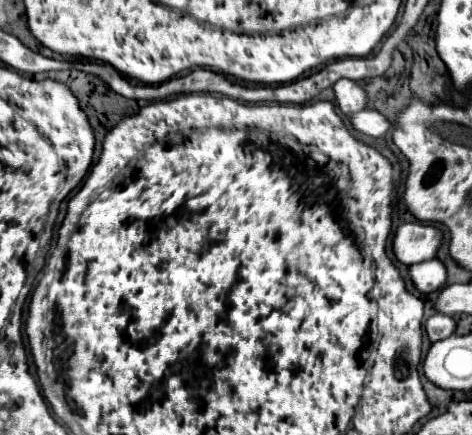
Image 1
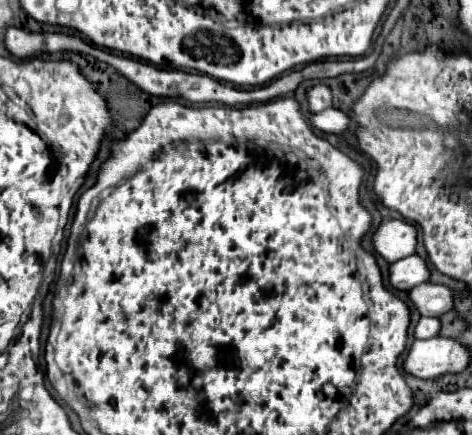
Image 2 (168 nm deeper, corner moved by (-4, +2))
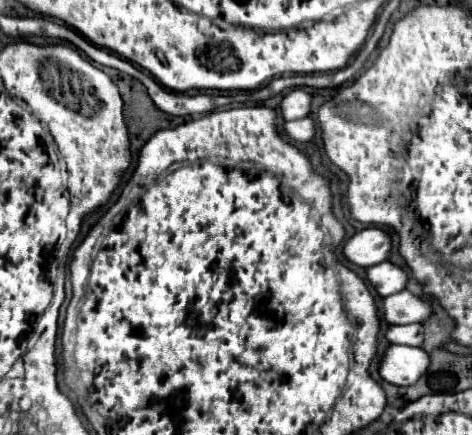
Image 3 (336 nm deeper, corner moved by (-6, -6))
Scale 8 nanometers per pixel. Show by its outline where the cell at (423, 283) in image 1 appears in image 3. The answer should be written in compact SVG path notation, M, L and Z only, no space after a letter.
M390 262L366 268L366 278L382 298L396 294L406 286L406 272Z

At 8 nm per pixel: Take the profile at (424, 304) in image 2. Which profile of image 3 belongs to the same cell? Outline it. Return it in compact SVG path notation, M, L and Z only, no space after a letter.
M408 290L396 292L392 296L386 296L380 310L382 318L388 324L412 324L422 322L426 316L430 316L430 300L416 298Z

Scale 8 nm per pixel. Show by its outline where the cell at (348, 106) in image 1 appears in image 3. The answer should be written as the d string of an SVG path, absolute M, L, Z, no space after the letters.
M292 90L280 100L280 114L284 120L298 120L310 112L310 94L302 90Z

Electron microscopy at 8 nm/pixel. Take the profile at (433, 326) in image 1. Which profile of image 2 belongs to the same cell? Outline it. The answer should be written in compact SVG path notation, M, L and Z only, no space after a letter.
M420 318L418 326L414 330L414 336L416 338L422 338L422 340L434 338L434 336L440 334L440 328L442 328L442 324L440 324L438 318Z

